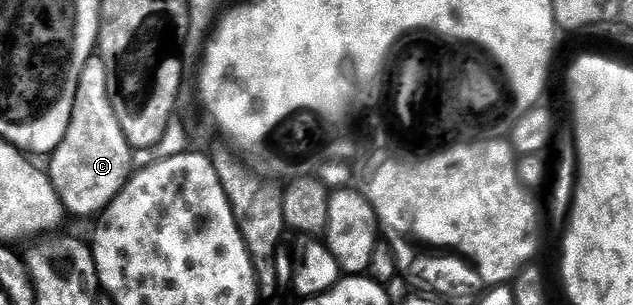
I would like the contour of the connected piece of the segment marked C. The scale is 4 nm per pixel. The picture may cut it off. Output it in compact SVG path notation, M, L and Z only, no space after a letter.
M100 55L87 59L83 75L79 75L67 135L63 135L59 147L48 161L49 178L66 214L73 216L74 213L77 217L92 218L100 214L115 199L115 195L119 195L134 172L135 153L123 135L123 127L119 127L119 119L115 119L115 107L111 107L111 95L107 95L107 67L103 67Z

